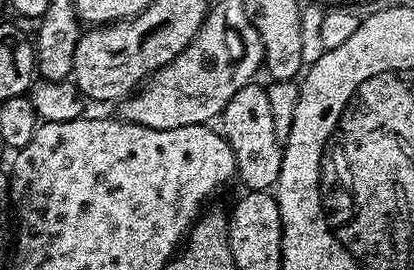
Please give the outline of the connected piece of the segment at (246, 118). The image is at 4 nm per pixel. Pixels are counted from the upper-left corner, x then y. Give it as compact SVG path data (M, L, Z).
M246 85L232 96L220 115L220 133L234 153L237 181L242 181L247 191L270 192L278 184L283 143L276 140L276 127L272 124L272 111L268 105L266 86L256 85Z

